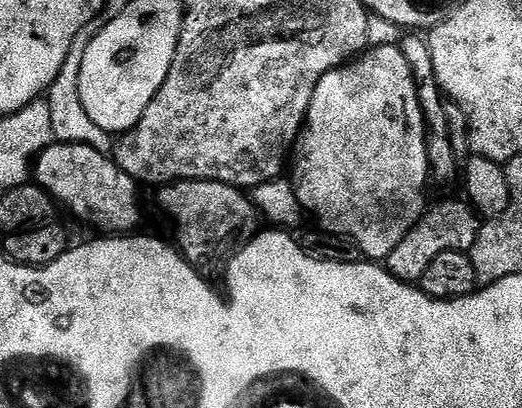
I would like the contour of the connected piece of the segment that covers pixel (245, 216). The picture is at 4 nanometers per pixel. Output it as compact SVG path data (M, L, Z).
M176 180L174 184L162 185L158 192L159 208L171 219L178 251L192 268L208 277L226 273L231 257L260 227L261 213L242 188L216 180Z

